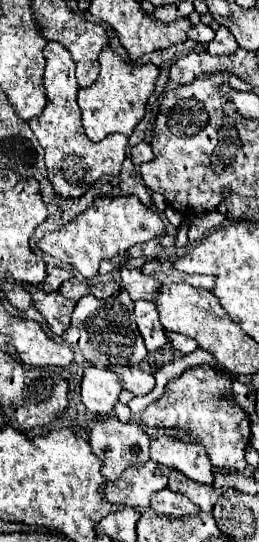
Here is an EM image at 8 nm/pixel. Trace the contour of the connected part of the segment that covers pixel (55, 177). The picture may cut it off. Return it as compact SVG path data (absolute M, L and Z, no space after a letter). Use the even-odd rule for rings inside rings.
M49 42L45 46L43 86L47 94L47 106L41 112L41 116L29 120L29 126L45 150L47 174L55 192L63 198L81 198L87 192L87 188L99 178L117 176L121 172L127 138L113 134L95 144L85 136L81 126L81 110L77 104L79 86L75 80L75 64L71 60L71 54L57 42Z

